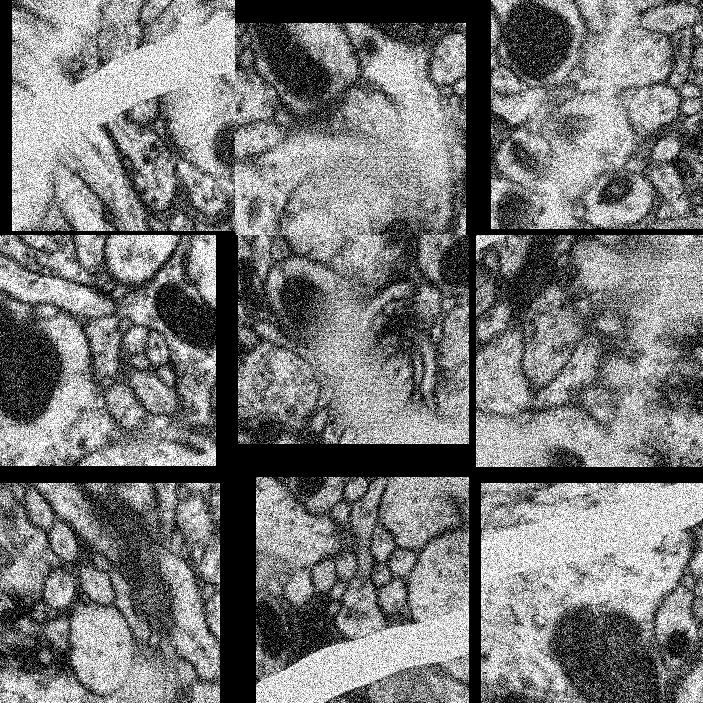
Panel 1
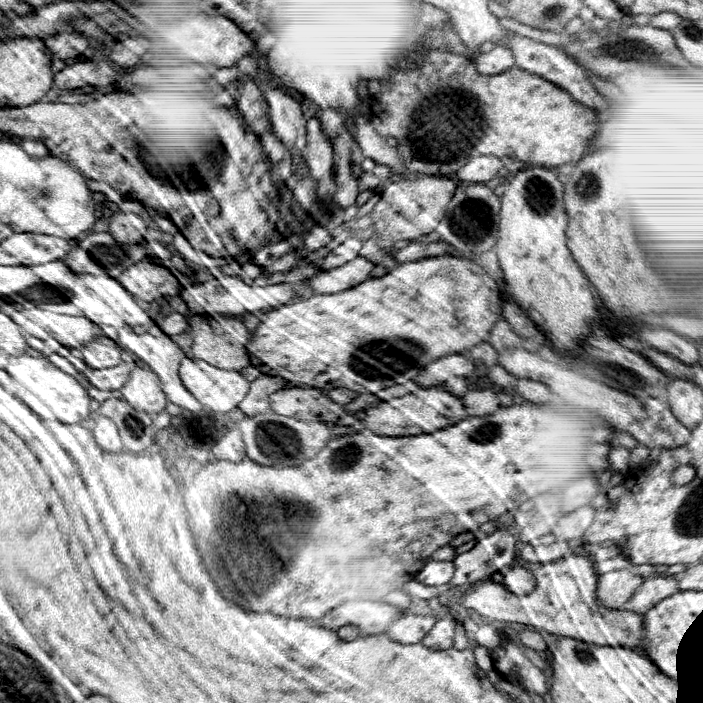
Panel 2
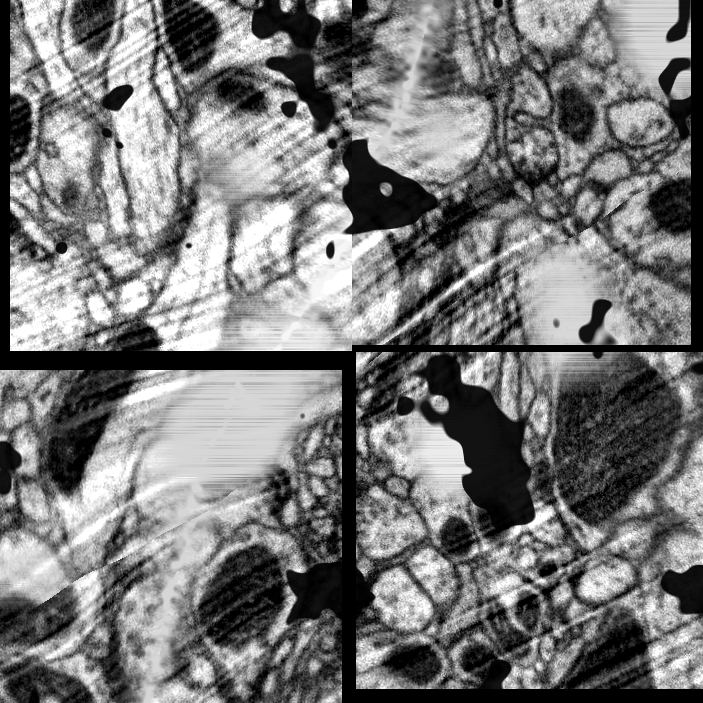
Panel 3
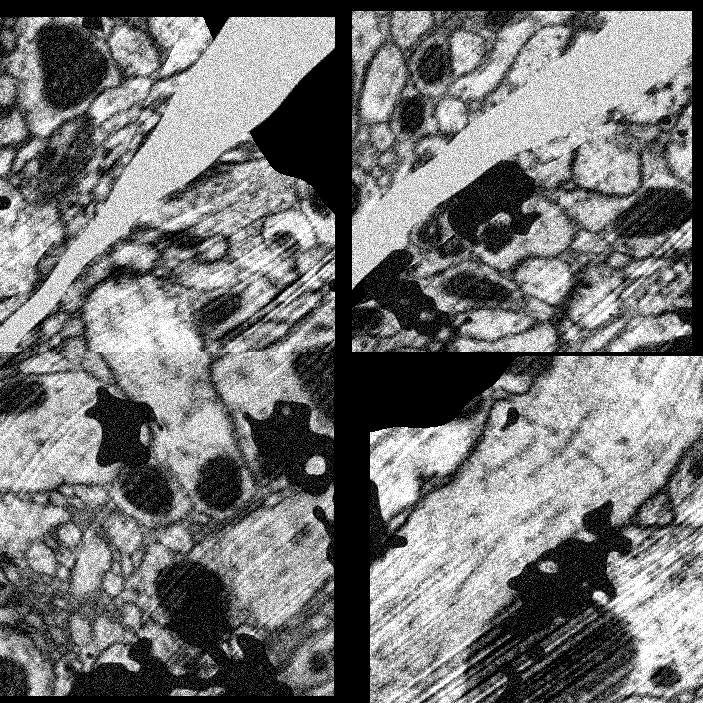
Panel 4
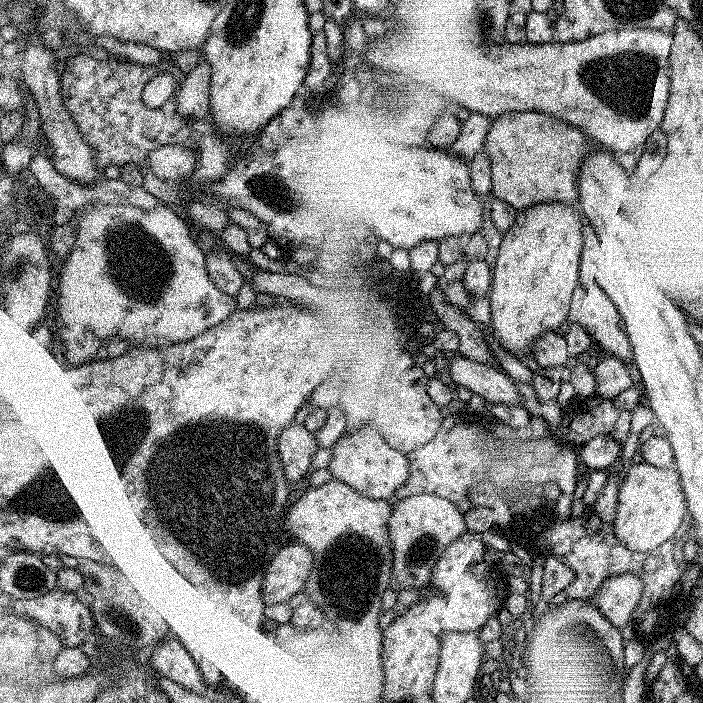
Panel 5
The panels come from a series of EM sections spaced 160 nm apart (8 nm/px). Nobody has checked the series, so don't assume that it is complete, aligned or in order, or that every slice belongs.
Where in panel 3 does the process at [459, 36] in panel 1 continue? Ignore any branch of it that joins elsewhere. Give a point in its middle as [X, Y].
[543, 522]

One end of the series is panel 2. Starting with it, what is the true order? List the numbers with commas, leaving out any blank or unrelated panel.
2, 4, 3, 5, 1

